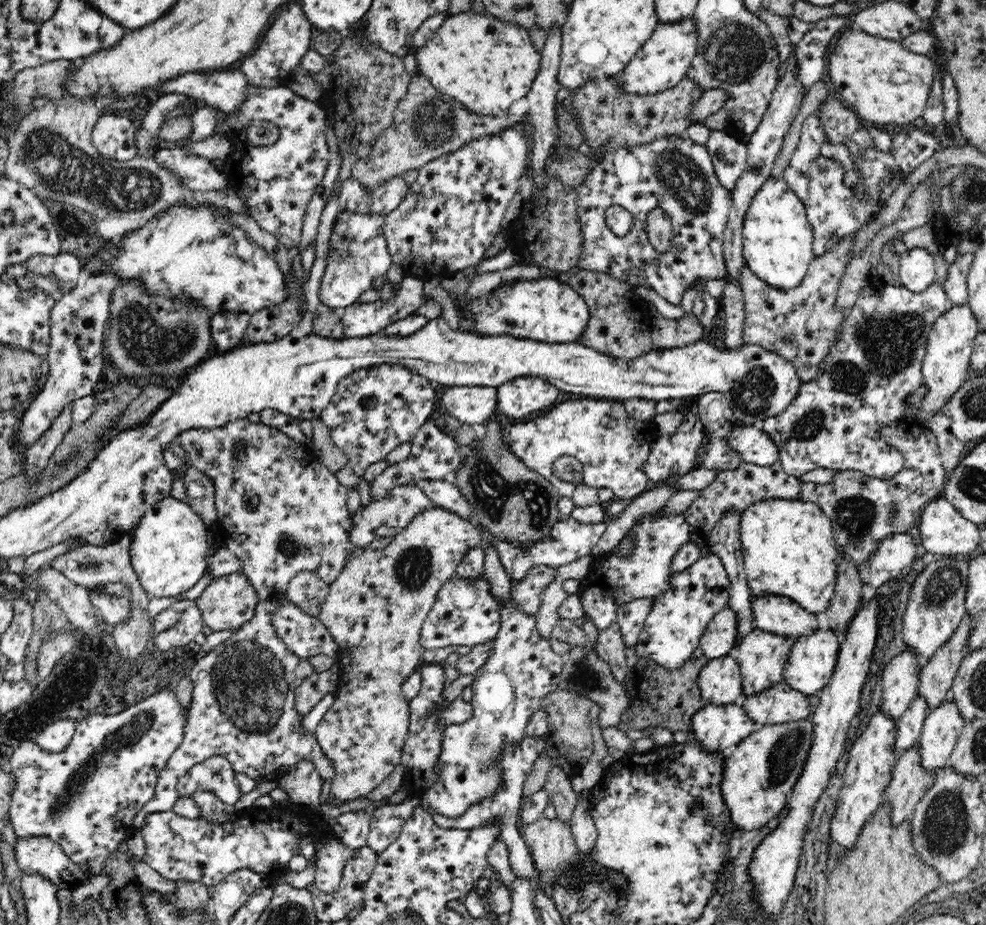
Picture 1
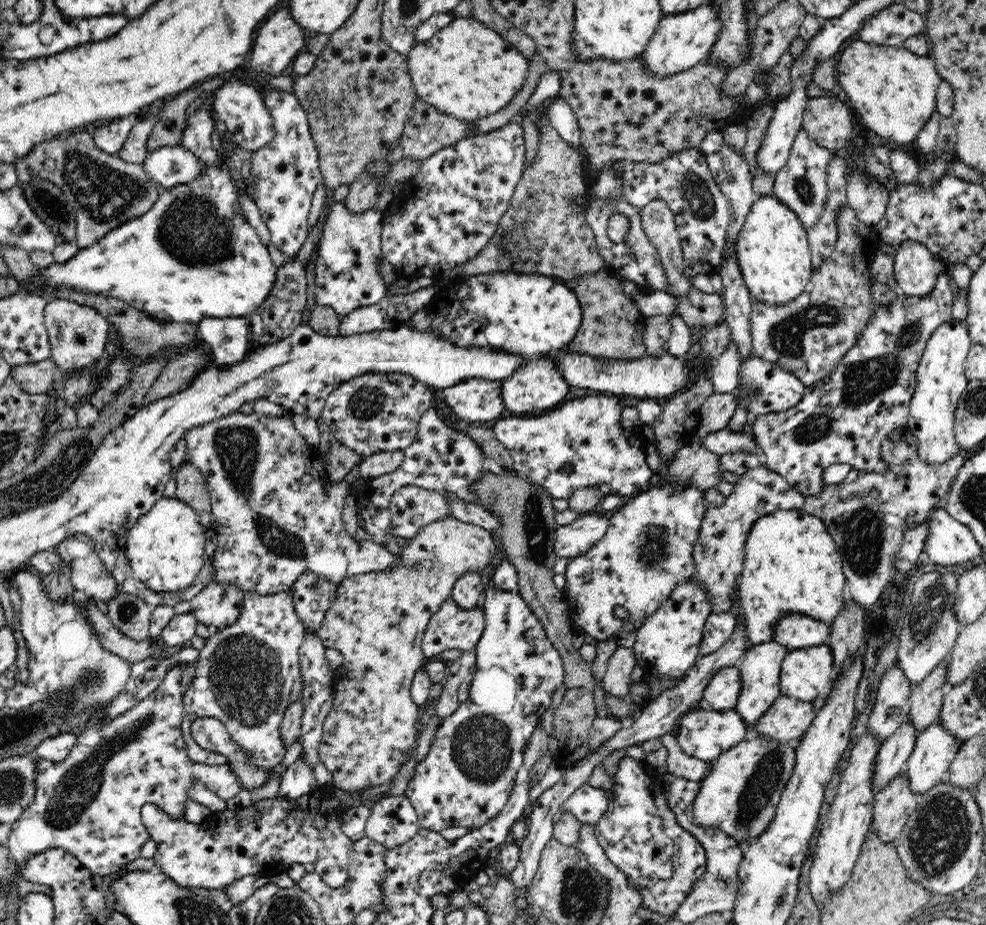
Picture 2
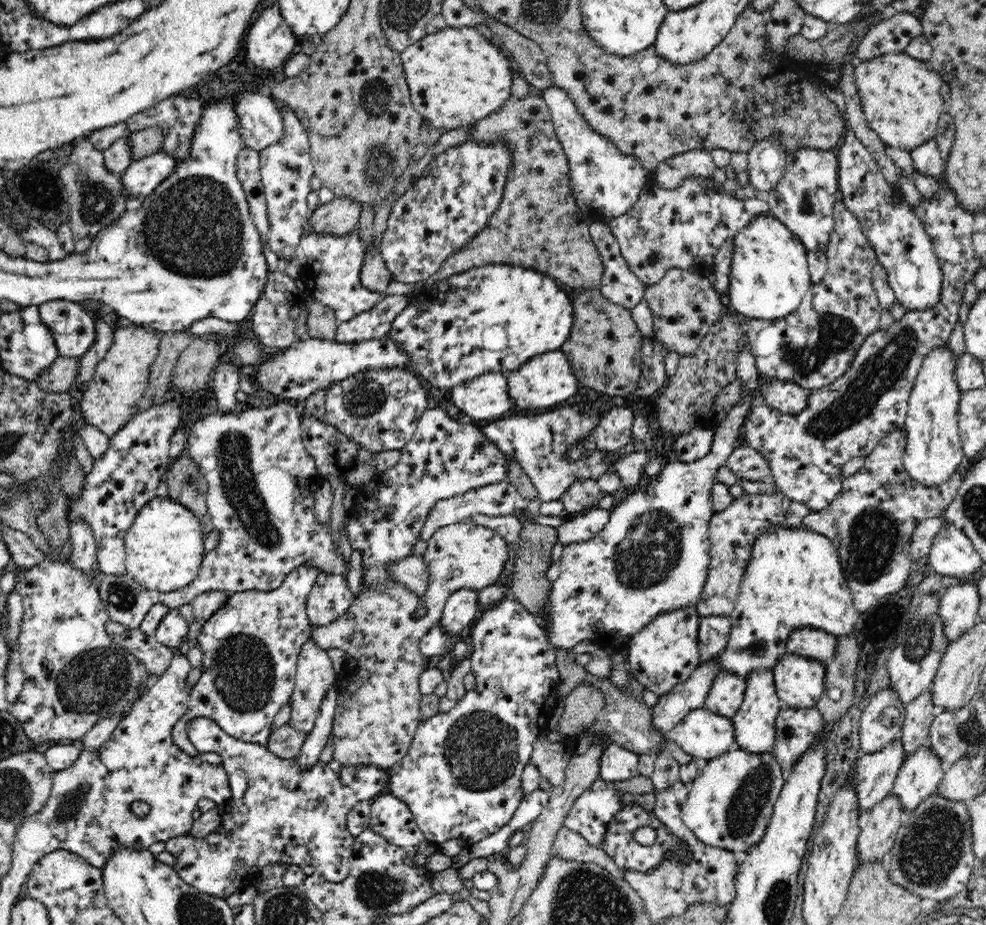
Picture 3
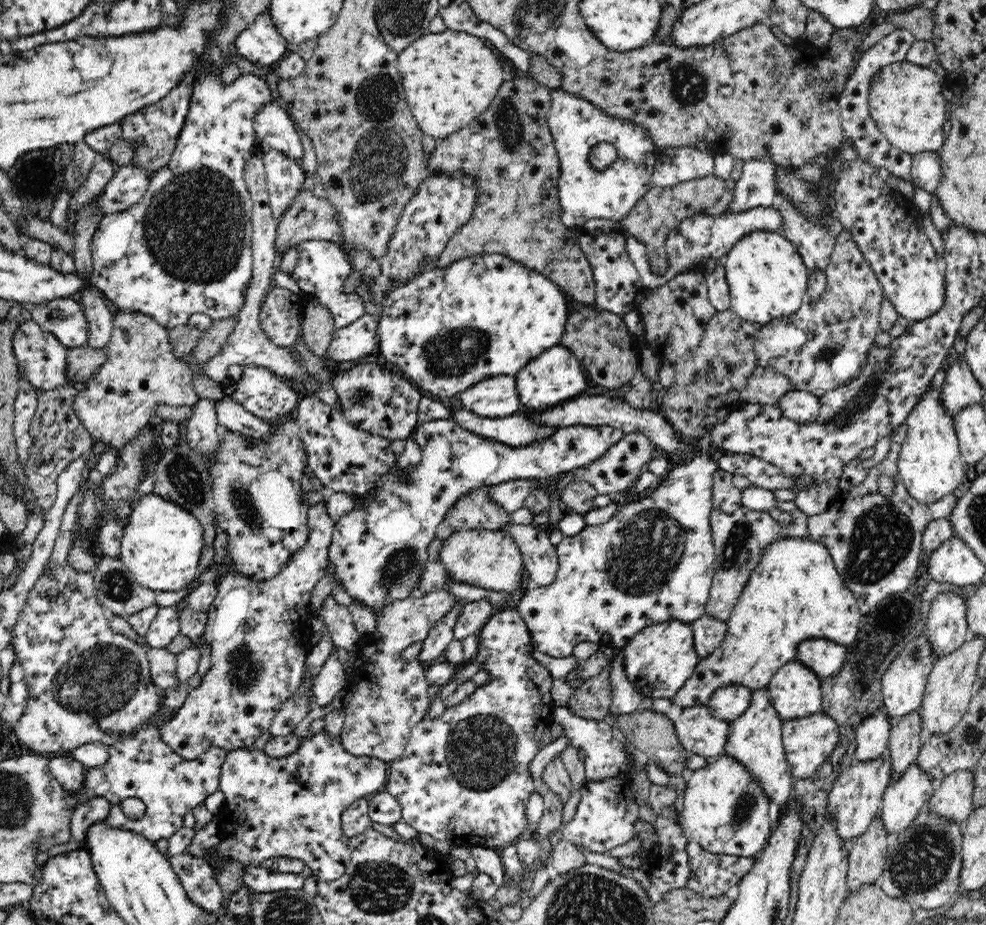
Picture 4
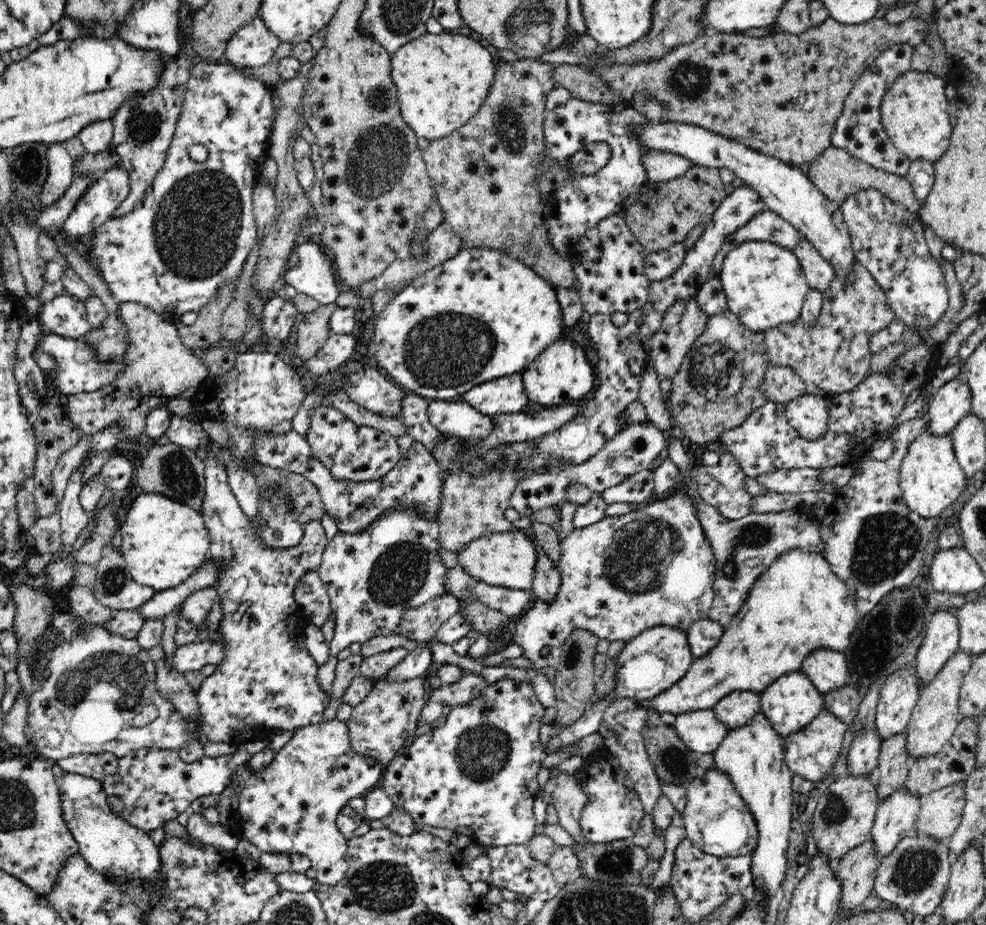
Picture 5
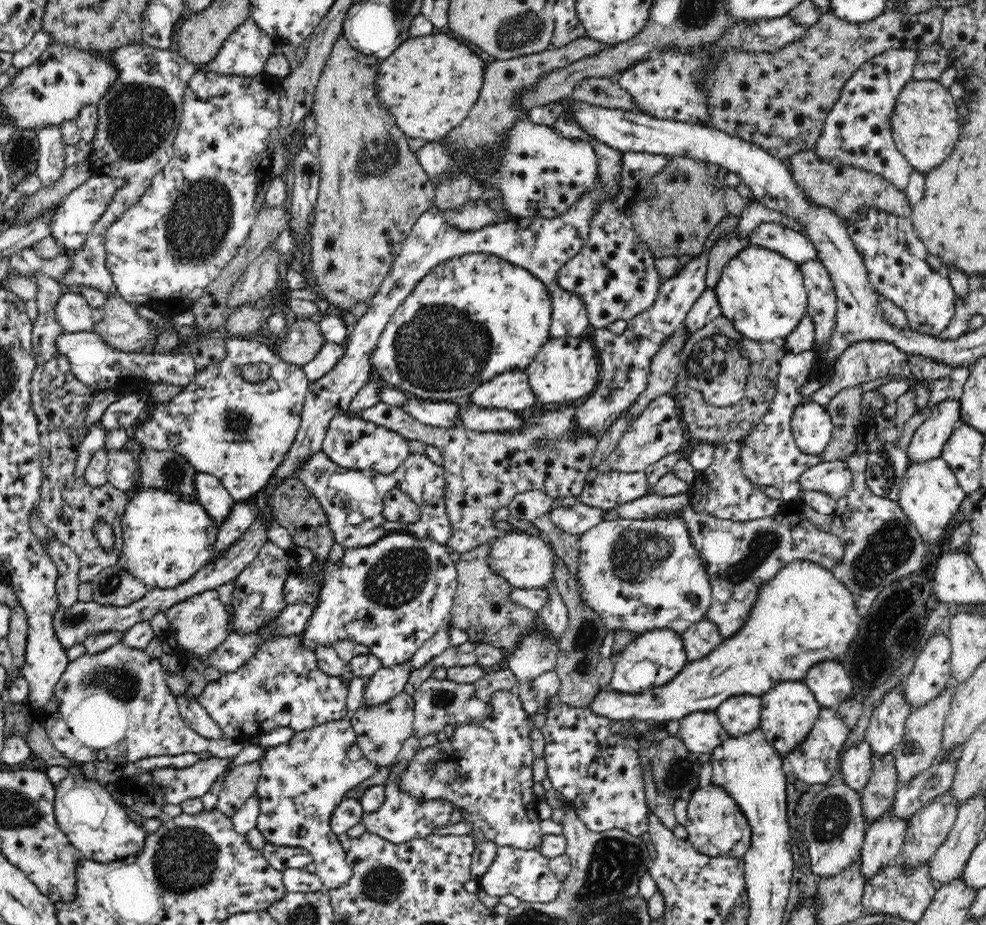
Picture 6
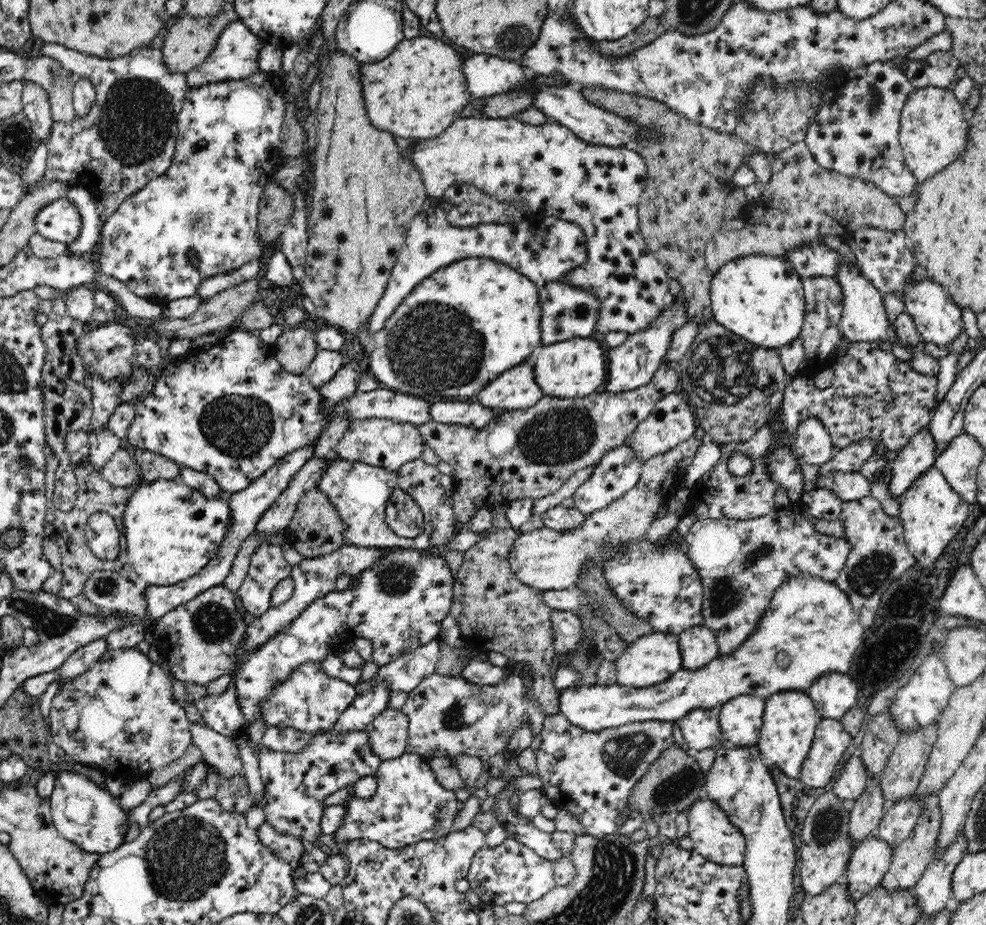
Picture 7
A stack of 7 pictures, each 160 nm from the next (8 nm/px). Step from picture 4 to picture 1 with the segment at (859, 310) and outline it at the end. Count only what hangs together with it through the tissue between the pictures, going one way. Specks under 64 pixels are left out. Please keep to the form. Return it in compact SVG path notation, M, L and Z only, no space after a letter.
M855 233L844 236L826 254L815 257L802 282L792 290L776 289L756 277L746 265L739 272L739 284L744 295L743 339L746 345L758 345L766 351L794 363L802 384L816 380L820 363L830 347L843 336L843 324L848 308L838 308L836 297L846 267L856 256Z

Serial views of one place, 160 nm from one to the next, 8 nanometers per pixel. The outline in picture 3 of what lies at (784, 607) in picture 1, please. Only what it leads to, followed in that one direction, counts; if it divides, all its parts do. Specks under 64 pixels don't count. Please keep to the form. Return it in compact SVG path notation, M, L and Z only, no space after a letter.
M818 628L792 631L786 642L788 653L825 665L834 658L838 639Z

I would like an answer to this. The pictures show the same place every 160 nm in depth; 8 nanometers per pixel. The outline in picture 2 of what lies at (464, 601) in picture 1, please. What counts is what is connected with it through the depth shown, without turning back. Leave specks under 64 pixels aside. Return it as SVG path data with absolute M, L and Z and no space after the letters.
M452 598L444 601L426 627L422 651L426 658L441 657L452 648L473 651L484 632L484 609L480 606L464 611Z

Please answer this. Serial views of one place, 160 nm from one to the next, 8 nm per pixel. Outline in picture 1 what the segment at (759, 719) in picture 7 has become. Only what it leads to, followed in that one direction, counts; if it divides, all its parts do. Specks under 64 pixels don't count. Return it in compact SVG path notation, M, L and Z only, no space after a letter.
M734 655L710 659L697 678L701 698L707 704L727 705L740 702L742 675Z

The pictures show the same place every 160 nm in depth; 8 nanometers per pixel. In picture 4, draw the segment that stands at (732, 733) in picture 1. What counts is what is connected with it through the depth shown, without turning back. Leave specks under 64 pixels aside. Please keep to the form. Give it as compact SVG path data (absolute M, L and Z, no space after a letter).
M707 706L683 709L673 725L683 748L690 754L724 755L730 723L712 716Z

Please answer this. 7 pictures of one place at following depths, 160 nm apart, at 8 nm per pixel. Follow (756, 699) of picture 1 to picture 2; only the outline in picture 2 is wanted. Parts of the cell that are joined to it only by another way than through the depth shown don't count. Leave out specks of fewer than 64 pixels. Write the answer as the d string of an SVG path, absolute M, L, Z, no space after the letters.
M781 694L761 716L755 732L776 743L799 742L815 716L811 702L802 702Z

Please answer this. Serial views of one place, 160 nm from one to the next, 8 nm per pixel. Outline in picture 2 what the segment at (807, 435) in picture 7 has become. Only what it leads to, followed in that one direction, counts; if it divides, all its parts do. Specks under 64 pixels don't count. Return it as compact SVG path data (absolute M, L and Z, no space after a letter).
M756 355L747 358L739 370L739 385L746 393L748 405L748 424L751 425L756 416L768 412L783 412L796 407L805 396L805 387L796 376L785 372L776 363L760 359Z

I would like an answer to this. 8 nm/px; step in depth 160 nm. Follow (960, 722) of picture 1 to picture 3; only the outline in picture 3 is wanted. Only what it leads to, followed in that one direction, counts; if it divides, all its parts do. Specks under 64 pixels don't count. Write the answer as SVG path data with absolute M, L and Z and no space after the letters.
M923 746L913 752L900 766L891 794L898 797L902 812L909 813L926 798L937 793L945 767L938 755Z

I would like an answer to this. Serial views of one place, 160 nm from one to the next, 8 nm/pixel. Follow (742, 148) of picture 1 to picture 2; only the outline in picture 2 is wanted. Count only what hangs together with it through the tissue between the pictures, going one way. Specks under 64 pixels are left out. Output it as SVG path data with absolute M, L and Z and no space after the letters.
M724 144L721 151L711 155L705 155L706 162L708 163L711 175L715 183L720 187L720 190L731 200L732 203L732 220L730 226L726 228L726 240L724 240L724 248L722 248L722 263L727 261L728 258L735 255L735 243L743 227L744 221L748 216L749 210L758 198L756 192L752 189L752 176L748 170L748 164L742 155L737 154L731 147Z

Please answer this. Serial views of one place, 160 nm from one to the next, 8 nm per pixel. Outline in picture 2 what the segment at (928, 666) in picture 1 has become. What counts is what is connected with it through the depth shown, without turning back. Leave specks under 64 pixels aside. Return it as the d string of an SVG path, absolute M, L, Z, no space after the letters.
M948 660L936 667L919 685L911 689L909 718L916 736L930 725L939 722L943 697L947 689L944 682Z

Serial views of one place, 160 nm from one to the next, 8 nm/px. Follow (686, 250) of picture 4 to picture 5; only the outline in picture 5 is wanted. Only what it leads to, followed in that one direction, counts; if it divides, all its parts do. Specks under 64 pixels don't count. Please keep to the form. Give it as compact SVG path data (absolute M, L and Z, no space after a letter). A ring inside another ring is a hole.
M770 209L759 212L749 223L728 236L739 243L748 241L770 242L792 251L801 243L800 233L781 216ZM682 242L656 253L646 253L644 259L646 276L651 281L661 281L672 276L672 273L682 264L686 253Z

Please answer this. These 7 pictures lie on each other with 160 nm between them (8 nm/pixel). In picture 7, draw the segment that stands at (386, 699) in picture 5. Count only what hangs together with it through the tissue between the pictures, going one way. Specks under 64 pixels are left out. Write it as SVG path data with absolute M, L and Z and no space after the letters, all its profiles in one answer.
M386 709L367 726L371 749L382 761L402 756L408 740L408 717L402 709Z

